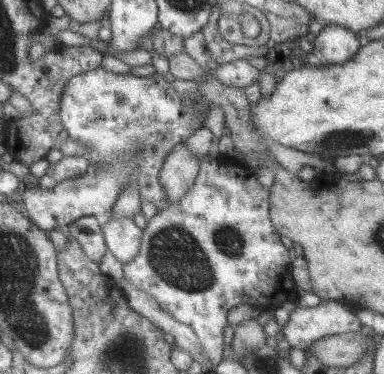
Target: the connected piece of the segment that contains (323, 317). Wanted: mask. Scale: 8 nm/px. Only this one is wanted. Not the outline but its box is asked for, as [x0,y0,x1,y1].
[279,301,361,351]

